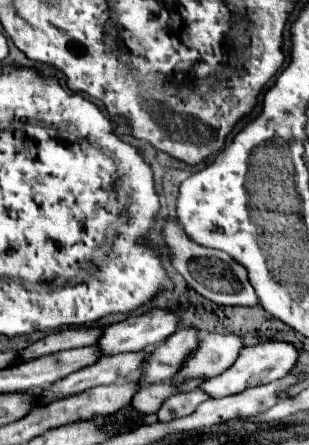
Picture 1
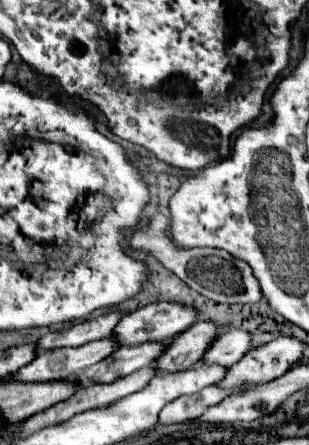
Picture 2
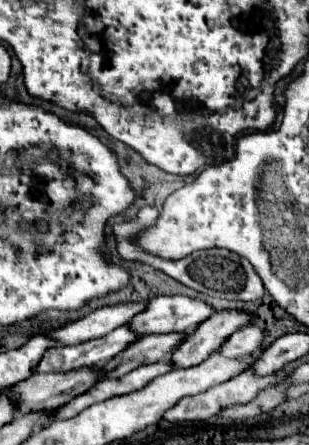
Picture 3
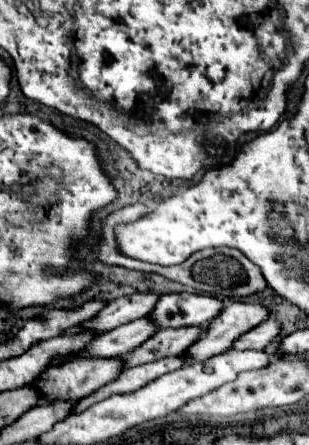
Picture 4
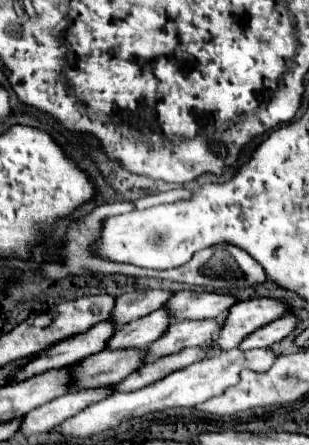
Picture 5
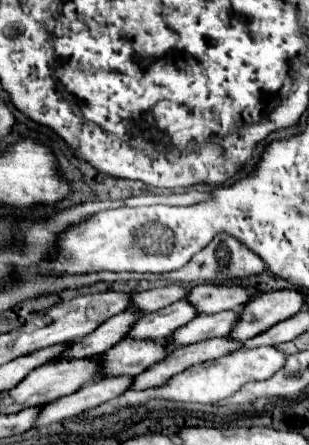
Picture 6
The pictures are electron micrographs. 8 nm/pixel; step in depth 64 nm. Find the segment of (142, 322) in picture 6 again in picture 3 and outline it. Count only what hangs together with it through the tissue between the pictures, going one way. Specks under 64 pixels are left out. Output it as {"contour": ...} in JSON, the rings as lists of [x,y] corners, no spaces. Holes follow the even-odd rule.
{"contour":[[[120,326],[112,330],[108,336],[88,340],[84,344],[76,346],[56,346],[50,348],[40,364],[34,368],[34,372],[68,372],[82,366],[102,366],[112,356],[120,354],[128,344],[134,344],[138,340],[138,334],[130,330],[130,326]]]}

